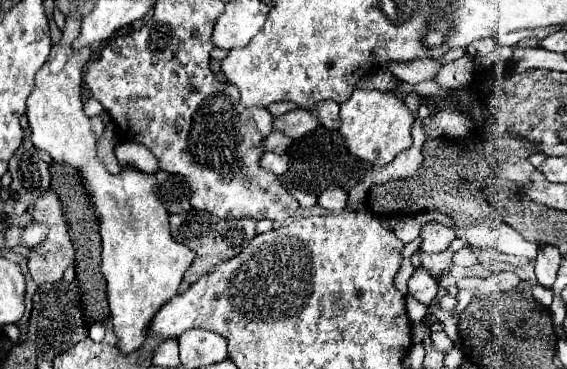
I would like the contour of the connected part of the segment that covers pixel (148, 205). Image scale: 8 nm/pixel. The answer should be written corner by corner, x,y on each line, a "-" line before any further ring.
68,17
60,43
52,47
48,61
36,73
36,85
28,97
26,115
34,147
50,153
56,163
60,161
78,169
100,213
100,269
108,283
108,305
118,347
122,353
130,353
144,343
154,313
176,295
196,253
170,235
168,211
156,193
154,175
142,173
132,165
124,165
118,175
112,175
98,157
96,135
90,119
82,111
82,73
90,61
90,47
72,51
72,41
78,31
80,19

